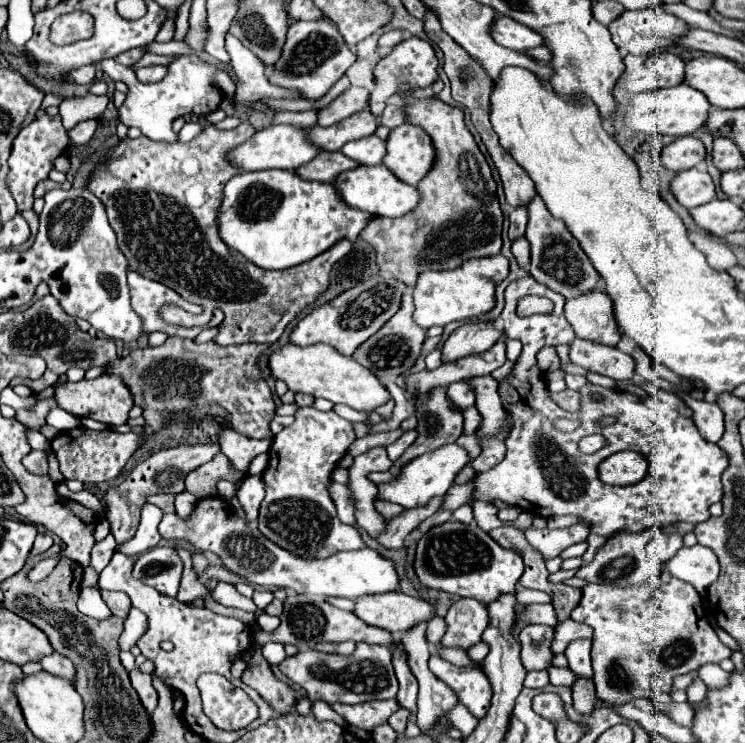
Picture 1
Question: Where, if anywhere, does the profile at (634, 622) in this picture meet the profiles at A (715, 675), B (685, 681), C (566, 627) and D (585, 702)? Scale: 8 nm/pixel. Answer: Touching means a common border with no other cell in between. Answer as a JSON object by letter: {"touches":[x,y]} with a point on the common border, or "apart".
{"A":{"touches":[707,662]},"B":{"touches":[681,674]},"C":{"touches":[583,623]},"D":{"touches":[595,689]}}

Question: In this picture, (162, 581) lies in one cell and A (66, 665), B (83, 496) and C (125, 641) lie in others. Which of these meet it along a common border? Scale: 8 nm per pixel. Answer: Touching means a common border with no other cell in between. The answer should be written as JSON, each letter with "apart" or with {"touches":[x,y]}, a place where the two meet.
{"A":"apart","B":"apart","C":"apart"}

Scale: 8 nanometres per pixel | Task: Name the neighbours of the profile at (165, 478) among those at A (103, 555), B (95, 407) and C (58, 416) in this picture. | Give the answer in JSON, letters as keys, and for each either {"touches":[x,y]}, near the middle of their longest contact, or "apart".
{"A":{"touches":[114,538]},"B":"apart","C":"apart"}

